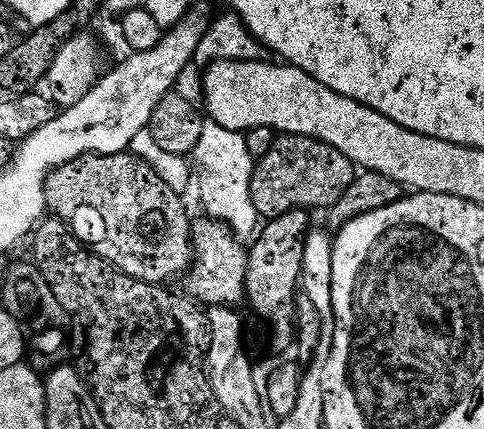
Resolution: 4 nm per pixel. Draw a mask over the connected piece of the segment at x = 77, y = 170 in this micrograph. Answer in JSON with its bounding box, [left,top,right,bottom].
[45,151,195,285]

